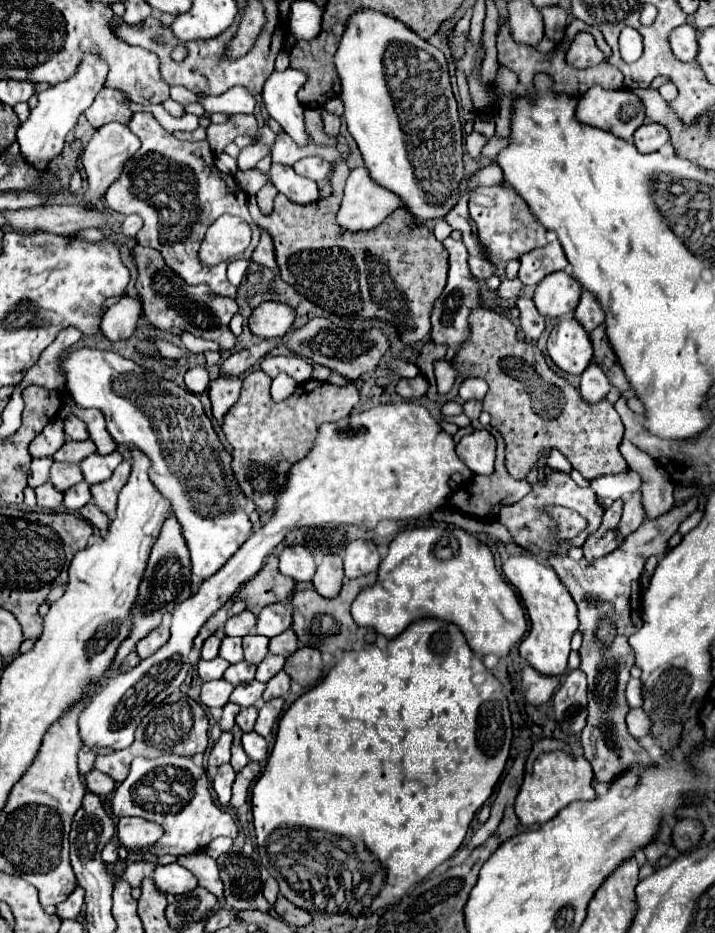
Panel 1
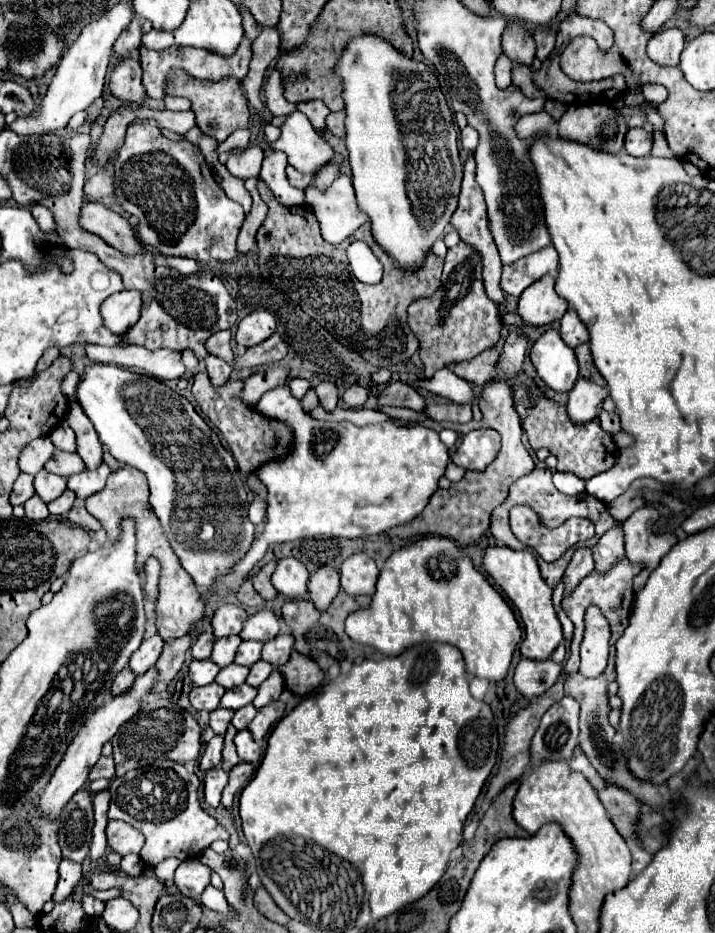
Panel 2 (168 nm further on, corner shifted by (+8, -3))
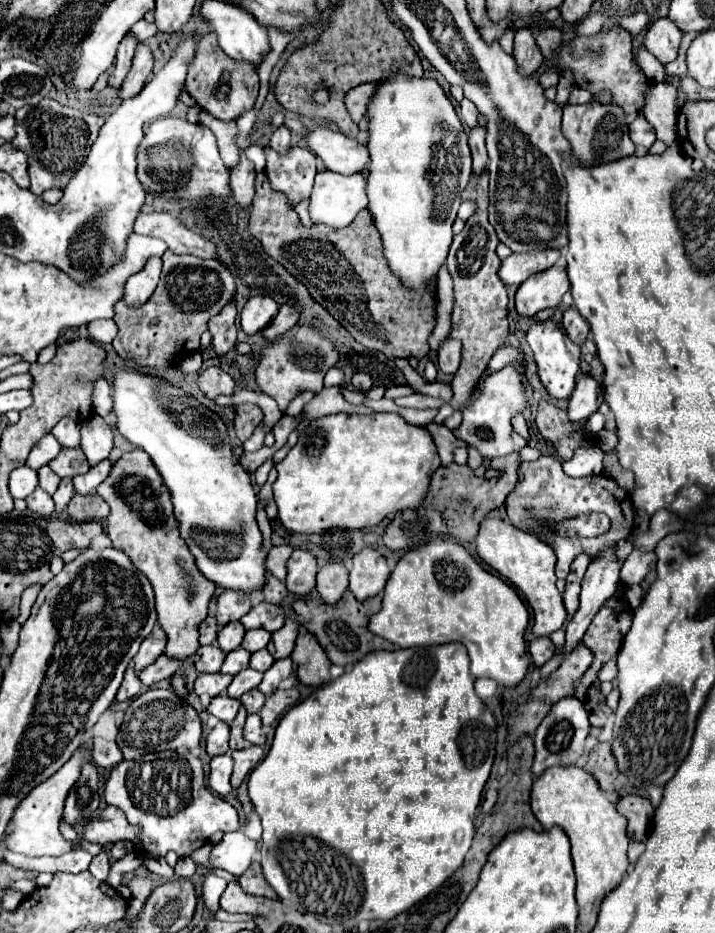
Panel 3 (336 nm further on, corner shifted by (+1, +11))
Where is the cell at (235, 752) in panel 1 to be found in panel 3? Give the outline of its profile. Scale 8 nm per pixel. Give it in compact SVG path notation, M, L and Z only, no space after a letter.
M240 706L236 718L230 724L230 750L240 750L240 748L246 746L246 740L242 736L244 720L246 720L246 710L244 710L244 706Z

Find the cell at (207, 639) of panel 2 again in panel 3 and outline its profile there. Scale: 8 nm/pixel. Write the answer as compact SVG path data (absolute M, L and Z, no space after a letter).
M208 616L208 618L200 624L198 632L200 632L200 644L214 644L216 638L218 638L216 618L214 618L214 616Z

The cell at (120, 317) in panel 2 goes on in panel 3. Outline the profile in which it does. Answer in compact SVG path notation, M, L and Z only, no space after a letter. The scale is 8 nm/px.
M152 256L146 266L132 274L128 280L126 280L126 286L124 286L124 300L128 306L142 306L154 292L156 284L158 284L158 278L160 278L160 268L162 268L162 260Z

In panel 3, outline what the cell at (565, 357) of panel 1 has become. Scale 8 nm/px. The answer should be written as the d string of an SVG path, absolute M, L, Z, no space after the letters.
M546 320L546 322L536 322L528 334L526 340L534 352L534 360L538 364L538 376L540 382L544 386L544 390L552 396L552 398L570 398L570 394L574 392L576 386L576 376L580 372L580 348L564 334L564 330L560 330L560 324Z

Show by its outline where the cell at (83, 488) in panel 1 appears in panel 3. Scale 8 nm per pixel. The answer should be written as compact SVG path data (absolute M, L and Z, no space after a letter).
M64 478L62 482L60 482L60 486L58 486L58 490L54 492L54 502L56 502L56 512L60 514L66 506L68 506L68 502L70 502L70 498L74 496L74 486L72 486L72 480L70 478Z

